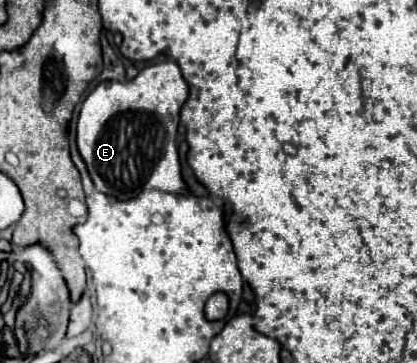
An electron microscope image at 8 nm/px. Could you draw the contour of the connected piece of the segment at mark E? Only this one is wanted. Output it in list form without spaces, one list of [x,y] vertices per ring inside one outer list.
[[[175,61],[147,65],[133,81],[103,81],[89,93],[77,121],[77,149],[97,191],[117,201],[149,189],[191,195],[181,177],[175,145],[179,111],[187,95],[189,87]]]

